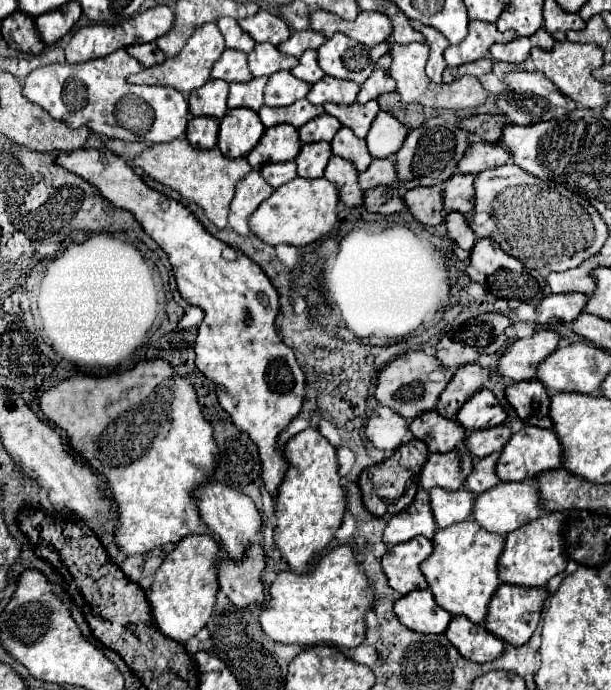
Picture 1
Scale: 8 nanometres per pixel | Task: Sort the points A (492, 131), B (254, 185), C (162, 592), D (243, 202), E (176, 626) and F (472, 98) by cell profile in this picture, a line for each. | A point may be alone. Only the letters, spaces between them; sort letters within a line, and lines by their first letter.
A
B D
C E
F

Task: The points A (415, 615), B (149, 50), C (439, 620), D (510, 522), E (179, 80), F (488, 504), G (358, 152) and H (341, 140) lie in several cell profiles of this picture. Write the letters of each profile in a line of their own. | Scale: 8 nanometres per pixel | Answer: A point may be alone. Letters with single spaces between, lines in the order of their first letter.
A C
B
D F
E
G H

